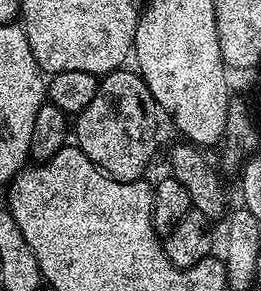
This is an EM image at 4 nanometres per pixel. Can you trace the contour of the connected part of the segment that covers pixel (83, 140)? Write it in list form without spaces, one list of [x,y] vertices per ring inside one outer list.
[[[131,67],[114,69],[100,80],[97,95],[93,95],[89,107],[74,118],[73,141],[104,173],[119,181],[137,181],[155,157],[159,117],[160,110],[138,72]]]

